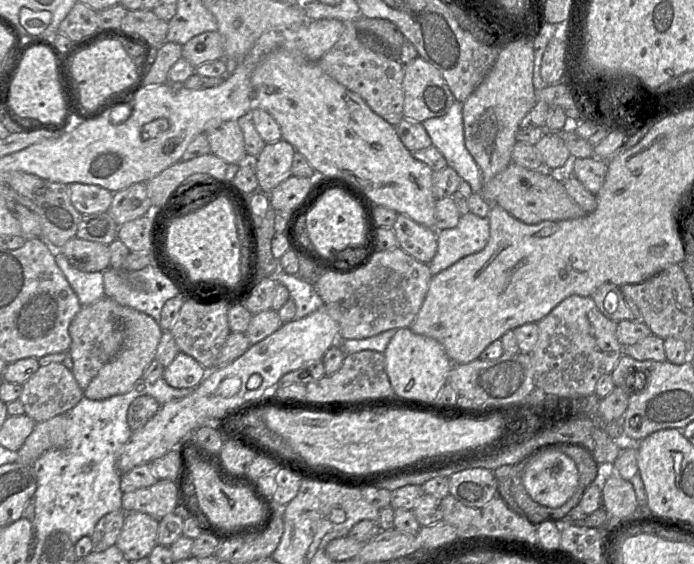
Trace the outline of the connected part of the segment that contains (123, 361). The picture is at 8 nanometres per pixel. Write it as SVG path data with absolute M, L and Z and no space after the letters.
M122 306L123 342L118 353L106 363L84 390L90 400L104 400L128 393L142 378L146 368L155 360L158 344L162 336L159 324L150 316L130 307Z

